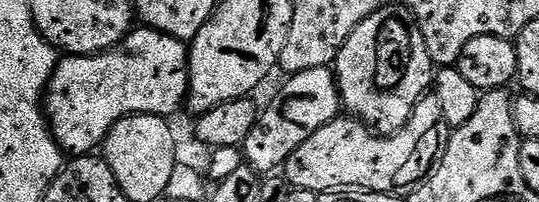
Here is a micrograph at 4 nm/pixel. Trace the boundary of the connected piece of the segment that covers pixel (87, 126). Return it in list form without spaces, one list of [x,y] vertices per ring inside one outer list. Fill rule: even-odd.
[[[138,26],[122,43],[97,56],[59,59],[46,87],[46,122],[63,153],[77,158],[93,153],[94,147],[105,141],[112,126],[126,116],[170,118],[178,107],[183,107],[189,87],[187,45],[155,28]]]

